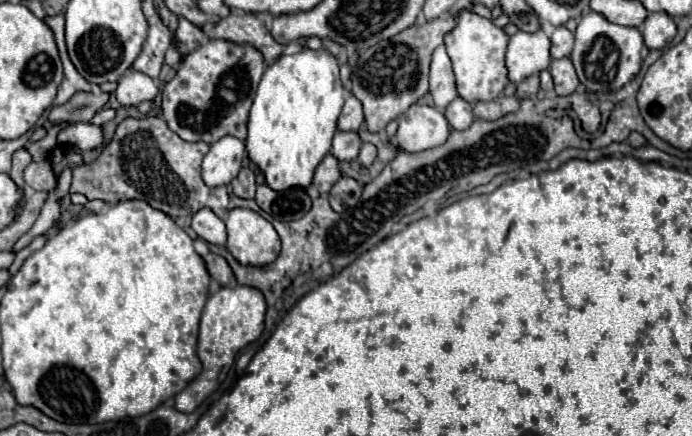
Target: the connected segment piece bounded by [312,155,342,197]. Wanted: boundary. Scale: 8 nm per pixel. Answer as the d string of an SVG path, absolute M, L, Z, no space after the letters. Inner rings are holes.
M326 155L322 159L322 163L316 167L312 183L318 189L318 193L326 197L340 177L342 177L342 173L340 173L340 167L338 167L338 161L332 155Z

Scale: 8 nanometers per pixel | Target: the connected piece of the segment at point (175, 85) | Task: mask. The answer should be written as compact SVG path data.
M208 41L184 57L176 69L176 77L164 85L160 105L162 117L168 127L188 143L204 141L212 145L226 135L244 141L248 111L264 69L262 55L254 51L254 47L228 41Z

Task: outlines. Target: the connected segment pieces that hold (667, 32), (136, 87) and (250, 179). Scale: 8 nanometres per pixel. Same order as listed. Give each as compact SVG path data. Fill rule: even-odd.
M650 13L640 27L640 33L650 51L664 49L666 45L672 43L676 35L676 25L674 19L666 13Z
M132 71L128 77L124 77L122 81L118 81L118 89L116 89L116 99L120 101L120 105L140 105L142 101L152 101L158 93L156 83L140 73L140 71Z
M242 169L234 179L232 179L232 191L236 197L240 199L252 199L254 191L256 191L256 181L254 181L254 173L250 169Z

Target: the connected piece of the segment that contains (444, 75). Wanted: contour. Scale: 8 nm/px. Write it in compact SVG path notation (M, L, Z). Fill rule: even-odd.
M440 45L432 55L430 95L434 97L434 103L436 103L438 109L444 109L450 101L454 101L458 97L454 71L452 71L452 61L450 61L444 45Z

